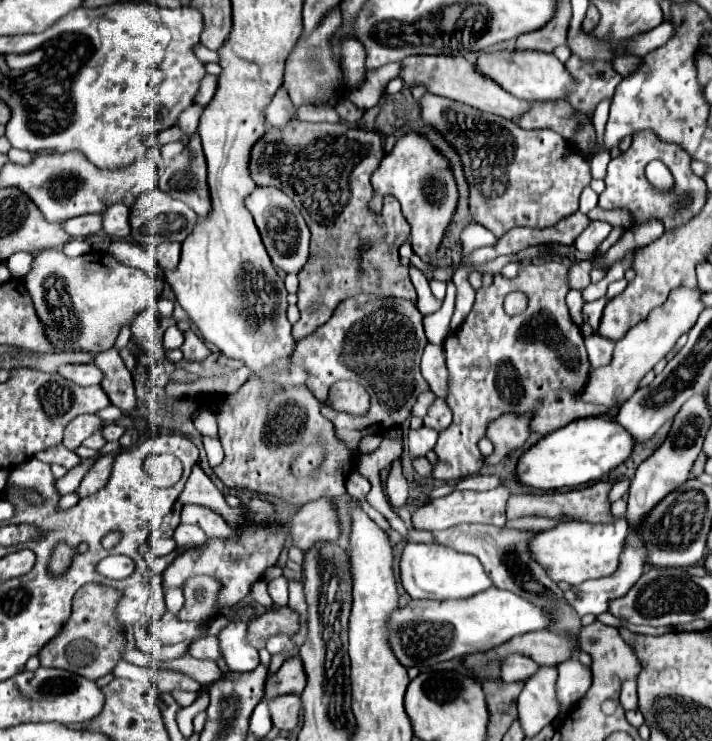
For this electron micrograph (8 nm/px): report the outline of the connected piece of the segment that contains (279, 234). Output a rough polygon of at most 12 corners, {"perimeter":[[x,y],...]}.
{"perimeter":[[256,187],[244,205],[272,263],[298,273],[310,231],[294,201]]}

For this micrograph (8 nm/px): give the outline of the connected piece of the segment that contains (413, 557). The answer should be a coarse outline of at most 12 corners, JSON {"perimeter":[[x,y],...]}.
{"perimeter":[[408,543],[412,599],[464,599],[492,585],[482,563],[440,543]]}

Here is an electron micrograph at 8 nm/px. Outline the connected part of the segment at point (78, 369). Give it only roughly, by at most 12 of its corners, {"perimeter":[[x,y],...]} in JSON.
{"perimeter":[[94,363],[58,367],[76,385],[100,385],[102,371]]}

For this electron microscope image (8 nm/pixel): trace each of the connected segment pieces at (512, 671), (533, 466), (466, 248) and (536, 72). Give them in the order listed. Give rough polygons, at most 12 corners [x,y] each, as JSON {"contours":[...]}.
{"contours":[[[510,655],[502,665],[502,681],[526,681],[540,669],[524,655]],[[586,417],[548,433],[514,469],[520,485],[578,487],[624,463],[634,439]],[[468,221],[460,233],[462,257],[494,245],[496,237],[480,223]],[[482,51],[476,67],[524,101],[574,87],[552,53]]]}

